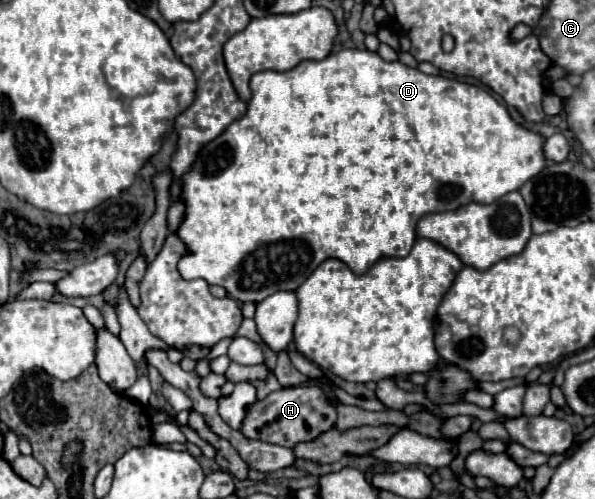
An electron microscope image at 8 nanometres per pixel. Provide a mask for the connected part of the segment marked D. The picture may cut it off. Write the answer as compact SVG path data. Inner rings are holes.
M343 49L337 53L331 53L329 57L325 57L325 59L321 59L321 61L301 61L297 67L293 67L293 69L289 69L289 71L281 71L281 73L279 73L279 71L261 71L261 73L255 73L255 75L251 77L251 93L253 93L253 97L251 97L251 101L247 103L247 113L245 113L241 119L233 121L215 141L211 141L209 145L205 145L205 147L201 149L197 161L193 163L191 171L183 175L183 193L181 193L181 197L183 197L185 205L187 205L187 213L185 213L185 219L183 219L183 223L181 223L179 231L177 231L179 237L181 237L181 241L183 241L183 243L187 245L187 249L189 249L189 255L181 257L181 261L179 261L179 273L181 273L181 277L183 277L183 279L199 279L199 277L201 277L201 279L205 279L209 285L221 285L221 287L227 289L229 297L233 297L233 299L237 299L237 301L243 301L243 303L247 303L247 301L259 303L259 301L263 301L265 297L269 297L269 295L273 295L273 293L277 293L277 291L295 291L295 289L313 273L313 269L317 269L317 265L319 265L321 261L331 259L331 257L333 257L333 259L339 259L339 261L343 261L343 263L347 263L349 269L351 269L353 273L357 273L357 275L367 273L369 267L371 267L375 261L379 261L381 257L405 257L405 255L411 251L411 247L413 247L413 241L415 241L415 225L417 225L417 221L419 221L423 215L427 215L427 213L437 213L437 211L439 211L439 213L455 211L455 209L459 209L459 207L463 207L463 205L467 205L467 203L481 203L481 205L493 203L493 201L497 201L499 197L503 197L505 193L517 191L525 181L529 181L531 177L535 177L535 175L545 167L545 163L547 163L545 153L543 153L543 141L545 141L545 139L543 139L539 133L529 131L529 129L521 127L519 123L515 123L515 121L511 119L507 107L501 105L495 97L491 97L485 89L481 89L481 87L477 87L477 85L471 85L471 83L457 81L457 79L447 79L447 77L443 77L443 75L425 75L425 73L421 73L419 69L413 69L413 67L403 65L401 61L391 61L391 63L389 63L389 61L383 61L383 59L377 55L377 52L367 51L367 49Z

